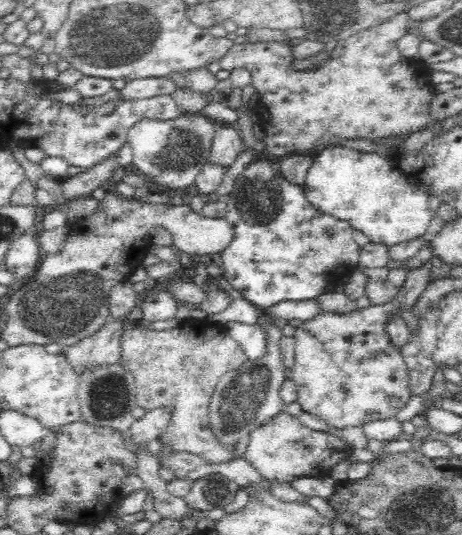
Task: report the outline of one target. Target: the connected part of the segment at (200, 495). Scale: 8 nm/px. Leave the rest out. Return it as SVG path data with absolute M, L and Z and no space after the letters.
M220 474L207 475L192 482L190 493L184 501L194 510L208 511L228 506L239 486L226 476Z

